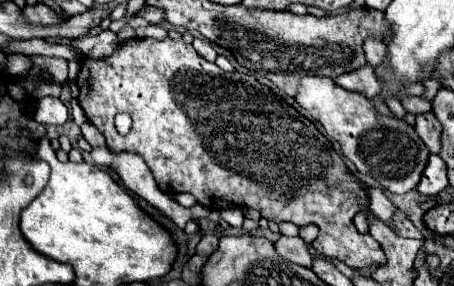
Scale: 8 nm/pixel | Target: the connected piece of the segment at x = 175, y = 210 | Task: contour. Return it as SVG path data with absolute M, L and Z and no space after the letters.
M100 147L100 149L92 149L92 159L94 159L94 163L96 165L106 165L106 167L112 167L112 169L116 169L116 173L120 175L120 179L122 179L122 183L132 191L132 193L136 193L138 197L142 197L148 205L152 205L154 209L158 209L162 215L166 215L168 219L172 219L174 223L176 223L176 227L180 227L180 229L184 229L186 227L186 223L188 221L192 221L192 219L197 218L206 218L210 212L210 210L199 203L196 203L191 208L182 207L180 203L176 203L170 195L166 195L166 193L162 193L160 189L158 189L158 185L156 185L156 181L154 181L154 177L152 177L152 173L150 173L150 169L144 165L144 161L142 161L142 157L136 157L134 153L122 153L120 157L114 157L114 153L112 151L108 151L106 147Z

